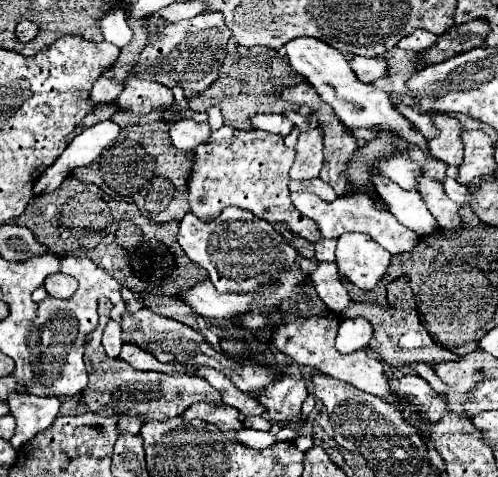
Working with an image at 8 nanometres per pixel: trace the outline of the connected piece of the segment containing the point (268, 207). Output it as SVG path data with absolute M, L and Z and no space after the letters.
M224 124L210 138L194 150L196 162L188 182L190 208L198 218L214 220L224 206L240 206L272 224L286 222L292 232L298 232L310 242L320 240L316 222L302 216L290 202L288 170L296 160L296 150L284 144L284 136L264 130L238 130Z

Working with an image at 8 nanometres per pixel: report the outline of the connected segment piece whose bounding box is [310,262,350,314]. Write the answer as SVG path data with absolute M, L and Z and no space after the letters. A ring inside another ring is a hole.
M320 262L318 270L312 272L310 278L318 296L328 304L328 308L334 308L334 312L340 314L350 304L350 296L340 282L334 262Z

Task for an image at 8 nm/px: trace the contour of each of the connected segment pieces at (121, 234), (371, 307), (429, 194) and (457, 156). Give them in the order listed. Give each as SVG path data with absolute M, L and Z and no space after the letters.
M68 176L54 192L34 196L24 214L14 222L30 228L36 240L60 258L86 256L136 294L142 290L154 294L180 294L192 288L192 284L206 280L208 274L192 264L192 260L184 256L180 244L176 244L178 220L156 222L150 214L140 210L144 208L136 208L130 200L106 194L96 184L86 184Z
M396 278L392 284L388 284L388 302L390 302L388 308L376 306L376 304L364 304L364 302L360 302L360 304L354 302L350 306L352 316L362 316L372 324L374 336L370 340L370 350L374 350L384 362L388 362L394 368L404 368L404 366L410 366L414 362L434 366L434 364L440 364L440 362L458 360L456 354L452 354L450 350L436 344L432 340L432 336L426 332L426 328L422 326L422 322L418 318L414 294L412 294L410 286L406 286L402 282L402 278Z
M418 178L418 192L422 194L424 202L428 204L428 210L432 212L432 216L436 218L440 228L444 228L452 234L458 234L464 230L462 218L458 214L460 206L446 196L444 186L440 182L434 182L430 178Z
M434 112L430 114L434 128L438 128L438 136L428 140L428 150L432 156L444 160L450 166L460 166L464 160L464 142L462 142L462 124L460 120Z

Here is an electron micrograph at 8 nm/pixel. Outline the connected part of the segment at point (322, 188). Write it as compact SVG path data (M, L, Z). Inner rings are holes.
M314 178L314 180L290 180L290 192L314 192L318 194L322 200L336 200L336 192L326 184L322 182L320 178Z

